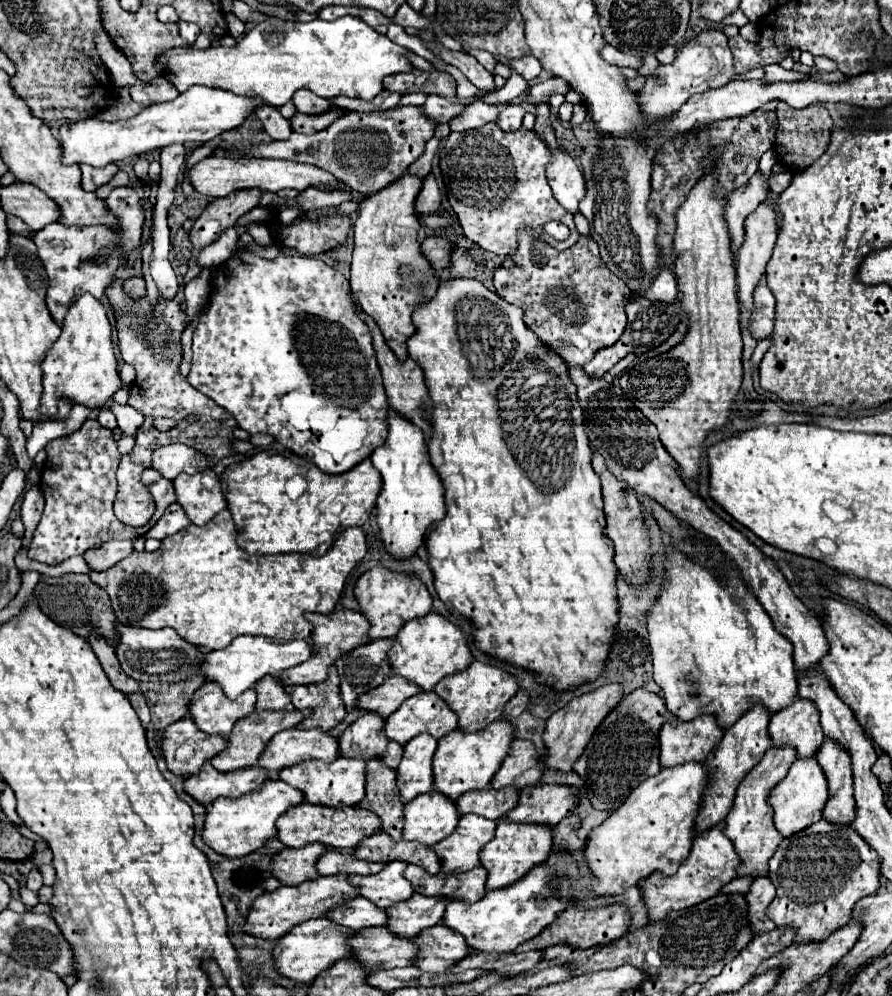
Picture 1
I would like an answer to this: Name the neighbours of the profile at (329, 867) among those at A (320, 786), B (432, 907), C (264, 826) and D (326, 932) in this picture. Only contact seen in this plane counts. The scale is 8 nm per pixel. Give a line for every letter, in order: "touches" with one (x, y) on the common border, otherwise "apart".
A: apart
B: apart
C: apart
D: apart

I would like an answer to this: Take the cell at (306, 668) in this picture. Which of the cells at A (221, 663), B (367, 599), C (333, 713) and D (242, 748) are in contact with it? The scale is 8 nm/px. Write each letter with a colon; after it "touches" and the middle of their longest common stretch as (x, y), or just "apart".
A: touches (301, 661)
B: touches (368, 623)
C: touches (307, 683)
D: apart

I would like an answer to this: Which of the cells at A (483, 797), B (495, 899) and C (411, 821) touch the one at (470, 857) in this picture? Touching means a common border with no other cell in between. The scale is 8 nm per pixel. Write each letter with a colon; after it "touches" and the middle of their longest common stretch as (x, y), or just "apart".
A: touches (478, 815)
B: apart
C: touches (449, 833)

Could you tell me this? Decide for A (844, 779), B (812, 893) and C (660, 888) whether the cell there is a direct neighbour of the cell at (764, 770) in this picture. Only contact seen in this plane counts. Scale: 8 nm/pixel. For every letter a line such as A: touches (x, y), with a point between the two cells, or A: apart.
A: apart
B: touches (772, 856)
C: touches (733, 846)

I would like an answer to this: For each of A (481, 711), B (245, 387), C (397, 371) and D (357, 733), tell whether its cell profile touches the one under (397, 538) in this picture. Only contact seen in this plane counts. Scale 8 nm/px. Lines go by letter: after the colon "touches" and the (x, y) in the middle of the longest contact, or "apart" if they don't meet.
A: apart
B: touches (386, 436)
C: touches (411, 422)
D: apart

